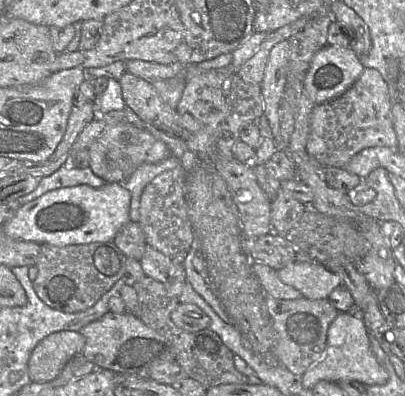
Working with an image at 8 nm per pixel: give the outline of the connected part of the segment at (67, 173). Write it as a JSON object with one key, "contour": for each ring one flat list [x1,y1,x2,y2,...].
{"contour":[[68,159,68,161,52,175,41,178,37,188,33,192,19,198,19,207,36,200,52,190,79,185,100,188,104,183,104,179,96,176,89,167,85,169,76,168,70,164,70,160]]}

